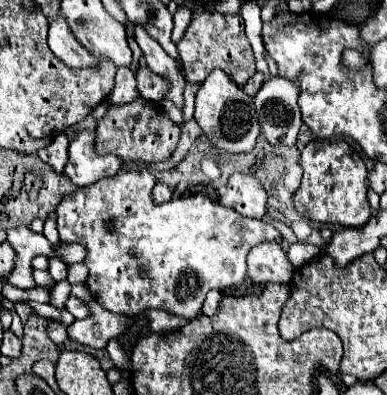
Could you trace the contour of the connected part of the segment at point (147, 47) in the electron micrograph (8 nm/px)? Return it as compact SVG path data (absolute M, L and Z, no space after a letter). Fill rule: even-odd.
M136 25L136 41L146 57L146 63L150 67L150 71L154 71L156 75L160 75L162 79L168 81L170 89L166 91L166 99L170 99L178 109L184 107L184 87L186 87L186 81L180 73L180 67L178 63L140 27Z

